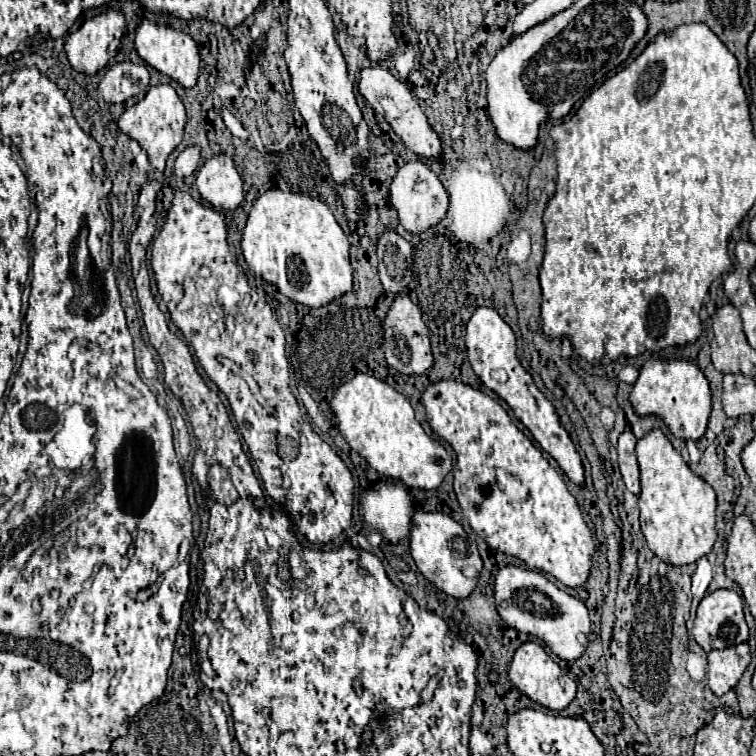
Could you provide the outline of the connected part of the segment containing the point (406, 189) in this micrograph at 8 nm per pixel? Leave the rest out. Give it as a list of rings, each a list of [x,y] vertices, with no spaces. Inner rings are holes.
[[[424,159],[408,161],[398,167],[398,173],[390,183],[390,201],[398,211],[400,223],[410,233],[422,233],[432,225],[440,223],[448,209],[448,193],[442,187],[438,175],[430,169],[430,165]]]

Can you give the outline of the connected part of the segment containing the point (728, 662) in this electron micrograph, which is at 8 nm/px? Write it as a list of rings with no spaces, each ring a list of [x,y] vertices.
[[[740,643],[734,647],[726,647],[722,651],[708,653],[708,687],[714,695],[722,697],[726,691],[734,689],[746,667],[750,665],[750,647],[748,643]]]

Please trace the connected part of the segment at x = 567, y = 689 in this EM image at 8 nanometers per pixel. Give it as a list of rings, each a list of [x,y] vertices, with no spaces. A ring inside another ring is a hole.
[[[532,641],[522,643],[516,649],[514,659],[510,663],[508,677],[510,677],[512,685],[518,687],[524,695],[528,695],[532,701],[536,701],[542,707],[552,709],[552,711],[566,709],[570,705],[570,701],[574,699],[574,695],[576,695],[576,683],[574,683],[574,679],[564,669],[560,669],[558,663],[554,663],[550,659],[550,655],[544,651],[542,645],[532,643]]]

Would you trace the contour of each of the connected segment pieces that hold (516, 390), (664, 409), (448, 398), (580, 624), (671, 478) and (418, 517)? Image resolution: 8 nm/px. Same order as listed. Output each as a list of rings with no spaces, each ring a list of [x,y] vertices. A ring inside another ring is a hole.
[[[478,307],[466,323],[464,341],[466,341],[466,349],[468,349],[466,353],[470,359],[470,365],[472,365],[474,373],[482,379],[482,383],[508,403],[508,407],[514,411],[514,415],[520,419],[520,423],[532,433],[532,437],[540,443],[540,447],[556,459],[556,463],[570,477],[570,481],[582,485],[584,483],[582,459],[580,459],[578,451],[574,449],[574,443],[568,437],[566,429],[562,429],[552,403],[538,391],[532,377],[520,365],[520,361],[516,357],[516,335],[508,327],[508,323],[498,315],[496,309]]]
[[[648,359],[640,369],[640,377],[636,379],[630,391],[630,405],[638,417],[654,415],[670,429],[676,439],[692,439],[700,441],[706,423],[710,417],[710,387],[704,373],[696,363],[690,361],[666,361],[666,359]]]
[[[438,381],[428,385],[422,393],[422,403],[432,431],[448,441],[456,453],[454,493],[476,535],[492,549],[518,557],[528,567],[536,567],[538,571],[556,577],[562,585],[580,587],[588,579],[592,565],[594,541],[590,529],[582,519],[578,501],[568,493],[564,479],[542,457],[540,449],[536,449],[534,443],[514,425],[504,407],[482,391],[458,381]]]
[[[518,565],[500,567],[494,581],[494,599],[500,617],[512,629],[540,637],[560,659],[574,661],[586,651],[590,635],[590,619],[586,605],[576,597],[560,591],[542,573],[522,569]]]
[[[660,429],[648,433],[636,445],[640,465],[640,525],[650,551],[668,565],[690,565],[706,557],[716,541],[714,489],[684,463]]]
[[[416,511],[412,515],[410,555],[416,561],[418,571],[450,597],[464,599],[472,593],[472,589],[478,583],[482,559],[480,559],[480,553],[476,549],[476,543],[468,537],[468,533],[462,529],[462,525],[456,523],[446,513]]]

